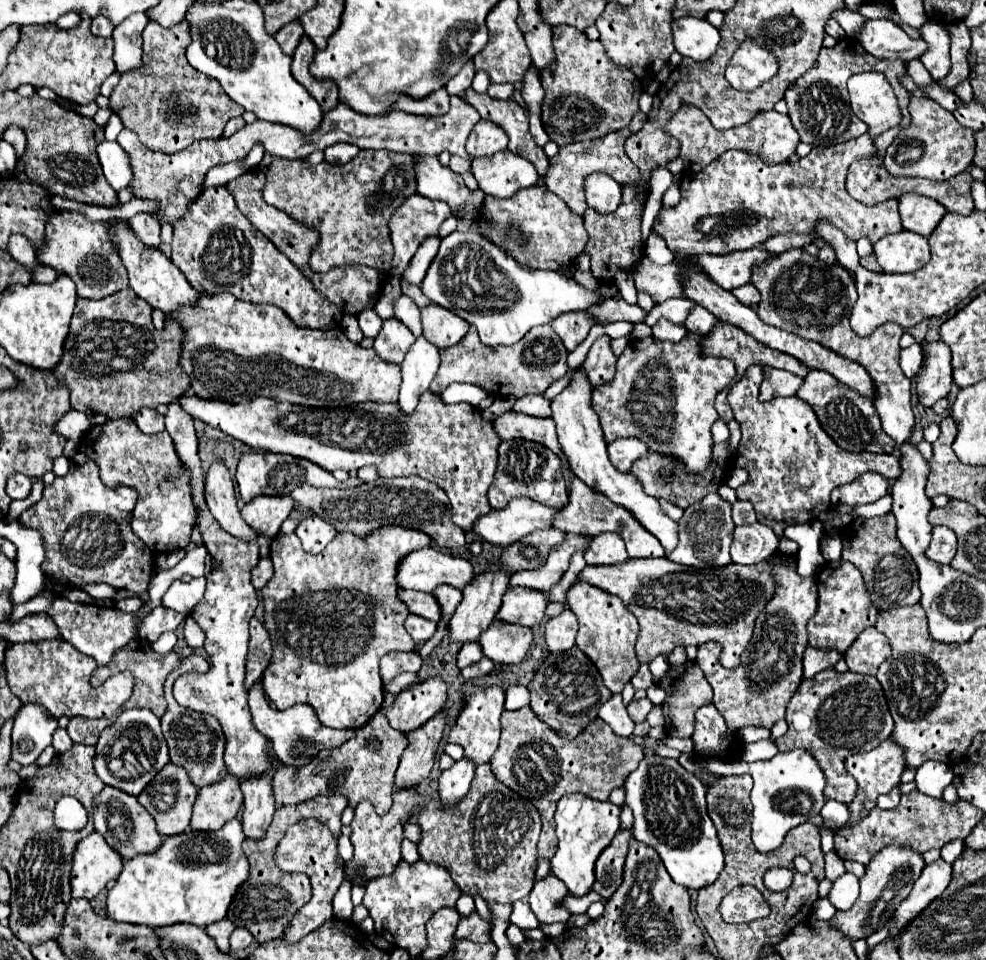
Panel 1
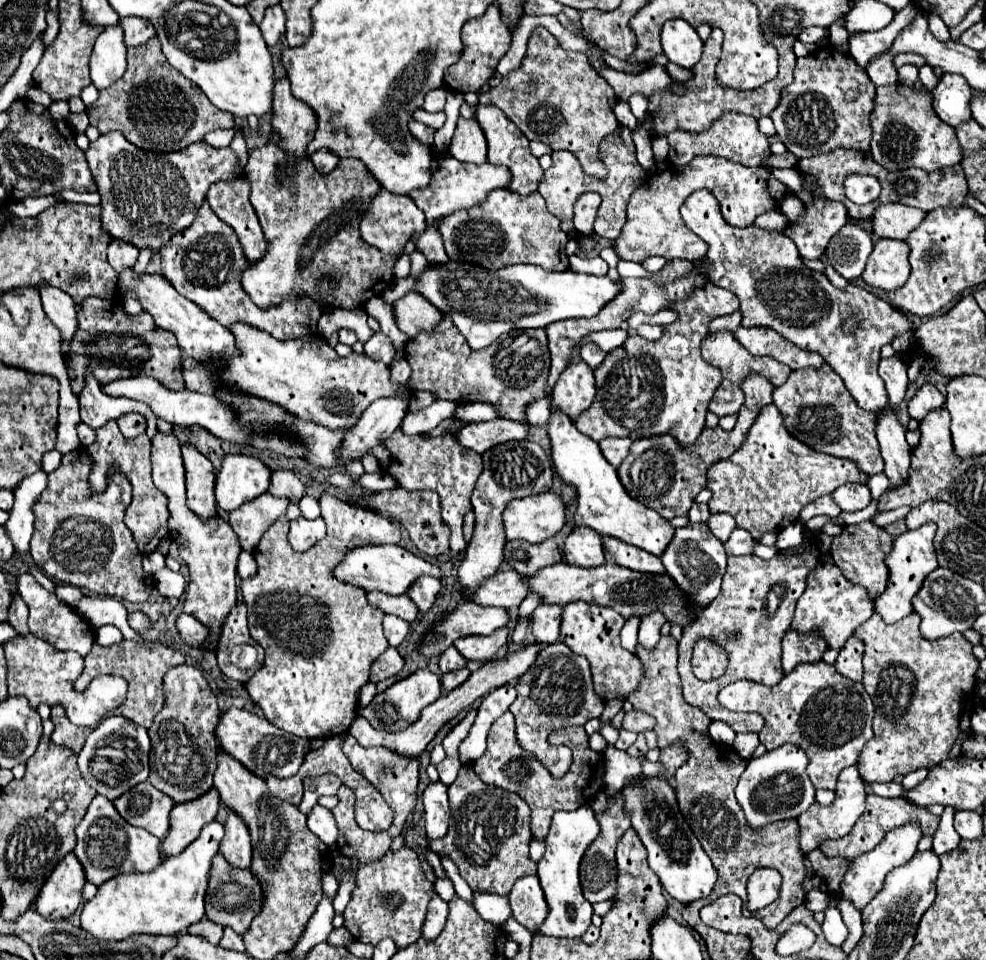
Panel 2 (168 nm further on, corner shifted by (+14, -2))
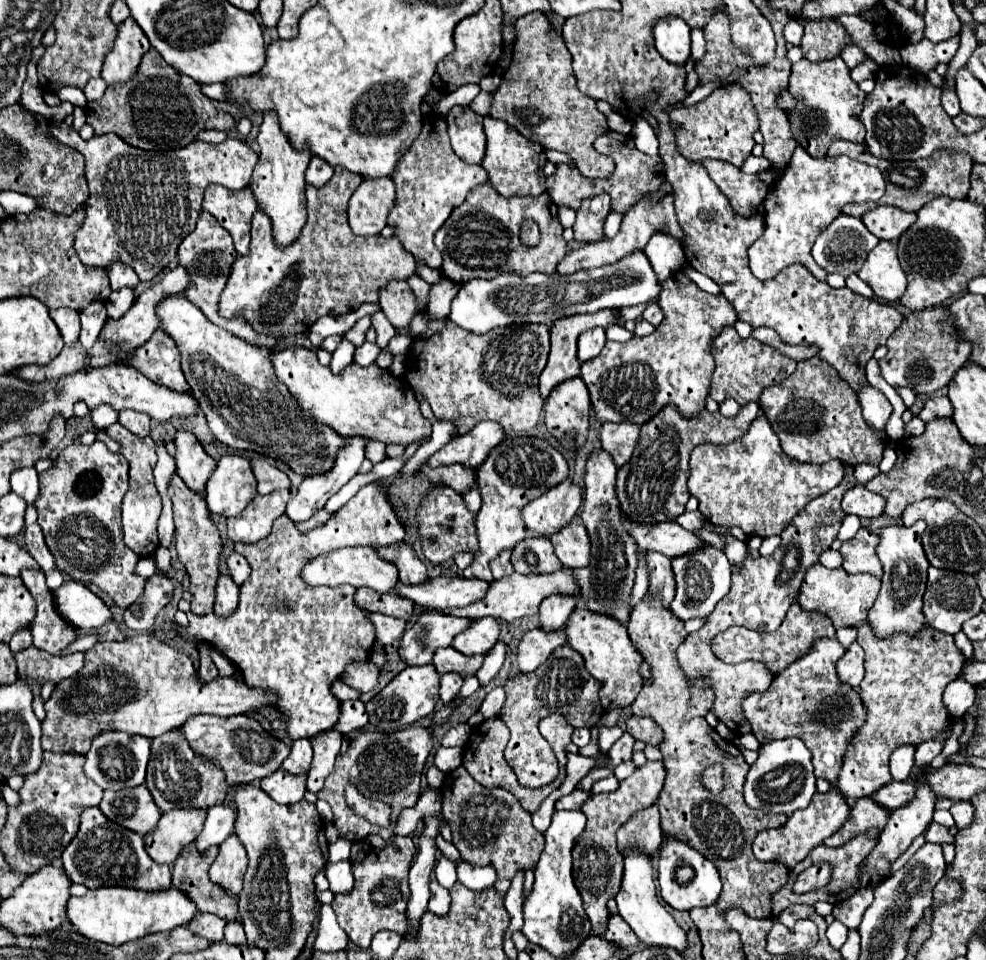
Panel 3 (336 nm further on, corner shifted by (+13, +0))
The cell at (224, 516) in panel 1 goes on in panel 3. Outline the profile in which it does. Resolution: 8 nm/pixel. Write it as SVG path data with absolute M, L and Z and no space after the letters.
M176 432L176 472L196 494L204 494L206 482L212 476L216 462L204 452L192 432Z

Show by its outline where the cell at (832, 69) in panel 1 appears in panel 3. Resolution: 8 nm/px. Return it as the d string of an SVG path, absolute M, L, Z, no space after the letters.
M840 56L824 62L810 62L802 58L800 62L792 64L788 90L796 102L794 108L788 112L792 138L810 156L824 158L834 140L864 142L866 130L860 120L860 112L866 94L850 78L850 68L844 64Z

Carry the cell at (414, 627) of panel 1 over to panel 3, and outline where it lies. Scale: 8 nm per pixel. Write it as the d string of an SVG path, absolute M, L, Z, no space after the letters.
M372 614L372 622L376 626L376 640L382 646L388 646L392 642L396 642L404 630L406 630L406 622L388 614Z

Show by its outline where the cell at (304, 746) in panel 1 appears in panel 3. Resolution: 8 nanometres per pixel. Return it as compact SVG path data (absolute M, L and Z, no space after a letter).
M244 714L228 716L228 718L196 716L182 726L182 732L190 742L190 746L198 750L198 754L218 762L218 766L226 770L226 780L230 786L258 782L280 770L282 762L290 756L290 744L286 744L280 738L274 738L270 732L262 728L258 720Z

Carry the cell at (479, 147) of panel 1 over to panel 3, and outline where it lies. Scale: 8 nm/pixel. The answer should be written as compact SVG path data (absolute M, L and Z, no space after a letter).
M456 106L446 116L452 150L468 164L480 164L486 154L486 136L482 130L482 116L468 106Z

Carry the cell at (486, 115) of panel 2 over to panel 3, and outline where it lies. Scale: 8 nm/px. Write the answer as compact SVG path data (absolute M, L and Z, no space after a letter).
M484 116L484 134L488 138L488 148L482 166L486 168L488 182L496 192L500 192L502 196L538 196L546 190L546 176L542 172L546 154L540 144L526 140L510 124L492 116Z

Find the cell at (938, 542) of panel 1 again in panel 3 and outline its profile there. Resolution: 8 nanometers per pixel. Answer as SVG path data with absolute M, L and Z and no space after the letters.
M918 520L914 526L888 526L880 532L880 544L876 548L876 554L884 566L884 578L882 578L882 590L870 608L868 622L874 626L874 634L886 636L894 634L896 630L906 632L918 632L922 626L926 626L924 614L922 614L922 594L926 588L926 576L928 576L928 558L922 548L922 532L926 530L926 522Z

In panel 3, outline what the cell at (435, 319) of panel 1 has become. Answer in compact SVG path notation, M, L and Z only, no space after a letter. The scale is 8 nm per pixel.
M404 280L390 282L380 294L380 306L396 330L406 330L414 316L424 314L410 286Z

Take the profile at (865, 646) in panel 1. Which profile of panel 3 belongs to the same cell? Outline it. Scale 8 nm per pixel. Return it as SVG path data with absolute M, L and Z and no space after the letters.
M852 642L850 648L846 650L846 654L838 660L836 672L842 682L846 682L854 688L860 686L860 682L864 678L864 650L860 648L858 642Z

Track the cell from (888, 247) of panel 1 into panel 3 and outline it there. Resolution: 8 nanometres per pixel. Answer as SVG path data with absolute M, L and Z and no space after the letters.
M880 240L868 254L858 276L874 290L874 294L886 302L896 302L906 292L906 272L898 262L898 246L888 240Z

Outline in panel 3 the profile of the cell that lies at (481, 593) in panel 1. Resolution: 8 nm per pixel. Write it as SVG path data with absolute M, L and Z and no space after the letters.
M508 436L500 442L488 458L478 468L478 490L482 496L482 508L476 516L476 536L478 536L478 552L474 554L474 562L464 570L466 578L486 578L494 580L490 572L490 560L496 558L502 550L514 548L524 536L526 528L520 520L520 510L534 498L542 496L556 484L560 484L568 476L568 464L564 456L550 446L546 438L536 436Z

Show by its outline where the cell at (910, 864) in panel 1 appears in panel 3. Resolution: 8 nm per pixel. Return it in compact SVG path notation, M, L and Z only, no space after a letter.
M918 786L918 794L914 798L914 802L910 802L910 806L902 806L898 810L894 810L890 814L890 822L886 824L886 830L882 830L876 848L870 852L870 856L862 862L862 872L860 872L860 890L866 890L870 886L874 886L876 882L880 882L882 878L886 878L892 870L892 864L912 846L912 842L926 832L928 824L932 822L932 814L936 810L936 798L934 794L930 794L930 790L926 790L926 786Z

